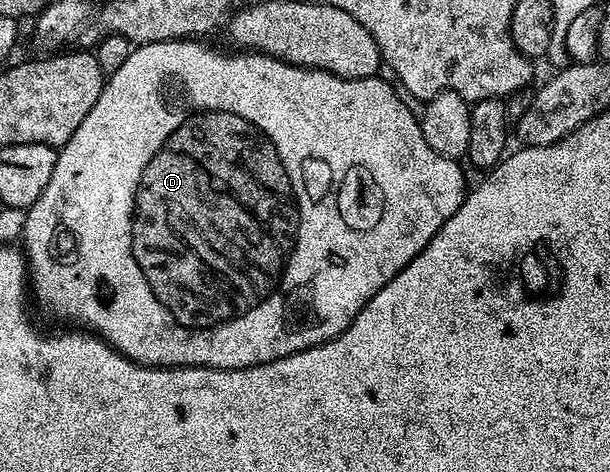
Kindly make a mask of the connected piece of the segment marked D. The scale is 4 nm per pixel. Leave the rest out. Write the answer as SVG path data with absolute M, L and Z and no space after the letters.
M172 39L172 40L171 40L171 41L159 41L159 42L158 42L158 43L142 43L142 44L140 44L140 45L137 45L137 46L134 46L134 48L133 48L133 52L132 52L132 53L131 53L131 57L127 57L127 61L126 61L126 63L124 63L124 65L122 65L122 67L121 67L121 68L119 68L119 69L115 69L115 73L114 73L114 74L113 74L113 75L111 75L111 76L108 76L108 78L106 78L106 81L105 81L105 88L103 88L103 90L102 90L102 91L101 91L101 92L100 92L100 93L99 93L99 101L95 101L95 105L91 105L91 113L87 113L87 117L83 117L83 125L79 125L79 129L75 129L75 133L74 133L74 134L73 134L73 136L72 136L72 137L71 137L71 141L67 141L67 142L66 142L66 143L65 143L65 146L64 146L64 147L62 147L62 148L60 148L60 150L58 150L58 152L57 152L57 160L56 160L56 161L55 161L55 173L51 173L51 181L47 181L47 189L43 189L43 193L42 193L42 194L41 194L41 196L40 196L40 197L39 197L39 201L35 201L35 202L34 202L34 203L32 203L32 204L31 204L31 206L29 206L29 208L27 208L27 210L26 210L26 212L25 212L25 234L24 234L24 236L23 236L23 244L24 244L24 243L25 243L25 247L24 247L24 246L23 246L23 254L24 254L24 256L25 256L25 258L26 258L26 260L27 260L27 279L28 279L28 282L29 282L29 283L30 283L30 284L31 284L31 295L32 295L32 298L33 298L33 299L34 299L34 300L35 300L35 303L36 303L36 306L37 306L37 303L38 303L38 305L39 305L39 306L41 306L41 307L42 307L42 309L43 309L43 310L45 310L45 311L50 311L50 313L51 313L51 314L53 314L53 315L54 315L54 317L55 317L55 318L57 318L57 319L66 319L66 321L67 321L67 322L69 322L69 323L66 323L66 324L69 324L69 325L76 325L76 326L77 326L77 327L78 327L78 328L81 328L81 329L84 329L84 330L86 330L86 331L88 331L88 332L90 332L90 333L92 333L92 334L95 334L95 335L97 335L97 336L99 336L99 337L100 337L100 338L101 338L101 339L104 339L104 340L105 340L105 342L106 342L106 343L108 343L108 344L109 344L109 346L110 346L110 347L113 347L113 348L114 348L114 349L115 349L115 350L116 350L116 351L118 351L118 352L119 352L119 354L120 354L120 355L126 355L126 357L127 357L127 358L128 358L128 359L129 359L129 360L131 360L131 362L132 362L132 363L139 363L139 364L141 364L141 366L143 366L143 367L210 367L210 368L211 368L211 369L231 369L231 370L232 370L232 371L234 371L234 370L235 370L235 369L243 369L243 368L244 368L244 367L254 367L254 366L255 366L255 365L259 365L259 364L260 364L260 363L270 363L270 362L271 362L271 361L279 361L279 357L291 357L291 353L299 353L299 352L300 352L300 351L302 351L302 350L303 350L303 349L311 349L311 348L312 348L312 347L314 347L314 346L315 346L315 345L323 345L323 344L324 344L324 343L326 343L326 342L327 342L327 341L331 341L331 340L332 340L332 339L334 339L334 338L335 338L335 337L339 337L339 336L340 336L340 335L342 335L342 333L344 333L344 332L345 332L345 330L346 330L346 329L347 329L347 328L348 328L348 327L349 327L349 326L350 326L350 325L351 325L351 321L352 321L352 320L353 320L353 319L354 319L354 317L356 317L356 316L357 316L357 314L358 314L358 313L360 313L360 311L361 311L361 310L363 310L363 308L365 308L365 303L366 303L366 302L367 302L367 301L371 301L371 297L372 297L372 296L373 296L373 295L374 295L374 294L375 294L375 293L379 293L379 289L383 289L383 285L387 285L387 281L391 281L391 280L392 280L392 279L393 279L393 278L394 278L394 277L395 277L395 276L397 276L397 275L398 275L398 273L399 273L399 272L400 272L400 271L402 271L402 269L403 269L403 268L404 268L404 267L405 267L405 266L406 266L406 265L408 265L408 264L409 264L409 262L410 262L410 261L411 261L411 260L413 260L413 259L414 259L414 257L416 257L416 256L417 256L417 255L418 255L418 253L420 253L420 252L421 252L421 251L422 251L422 250L423 250L423 249L424 249L424 248L425 248L425 247L426 247L426 245L427 245L427 244L428 244L428 243L429 243L429 242L430 242L430 241L431 241L431 237L435 237L435 233L439 233L439 229L443 229L443 225L444 225L444 224L445 224L445 222L447 222L447 221L448 221L448 220L449 220L449 219L450 219L450 218L451 218L451 217L452 217L452 215L453 215L453 214L455 214L455 212L456 212L456 211L457 211L457 210L458 210L458 209L459 209L459 205L460 205L460 204L461 204L461 203L462 203L462 202L463 202L463 201L464 201L464 199L465 199L465 196L466 196L466 194L467 194L467 180L466 180L466 178L465 178L465 172L464 172L464 170L463 170L463 167L462 167L462 164L461 164L461 163L460 163L460 162L458 162L458 160L456 160L456 159L448 159L448 158L447 158L447 157L443 157L443 156L442 156L442 155L437 155L437 154L436 154L436 153L435 153L435 149L431 149L431 145L427 145L427 141L426 141L426 140L425 140L425 138L424 138L424 137L423 137L423 129L422 129L422 128L421 128L421 120L420 120L420 118L418 118L418 116L417 116L417 115L416 115L416 114L415 114L415 112L414 112L414 111L412 111L412 110L411 110L411 109L407 109L407 105L406 105L406 104L405 104L405 100L404 100L404 98L402 98L402 96L401 96L401 95L400 95L400 94L399 94L399 95L398 95L398 96L397 96L397 91L398 91L398 88L397 88L397 87L396 87L396 86L394 86L394 84L393 84L393 83L392 83L392 82L390 82L390 83L391 83L391 84L389 84L389 83L384 83L384 81L383 81L383 80L381 80L381 77L374 77L374 78L371 78L371 79L341 79L341 78L340 78L340 77L338 77L338 75L332 75L332 74L331 74L331 73L327 73L327 72L326 72L326 71L320 71L320 70L319 70L319 69L315 69L315 68L314 68L314 67L296 67L296 66L295 66L295 65L294 65L294 64L293 64L293 63L285 63L285 62L283 62L283 60L281 60L281 59L277 59L277 58L275 58L275 56L274 56L274 55L263 55L263 54L260 54L260 53L233 53L233 54L237 54L237 55L224 55L224 53L223 53L223 52L221 52L221 51L216 51L216 49L215 49L215 48L213 48L213 47L204 47L204 45L203 45L203 44L201 44L201 43L204 43L204 42L201 42L201 41L198 41L198 40L197 40L197 39Z

